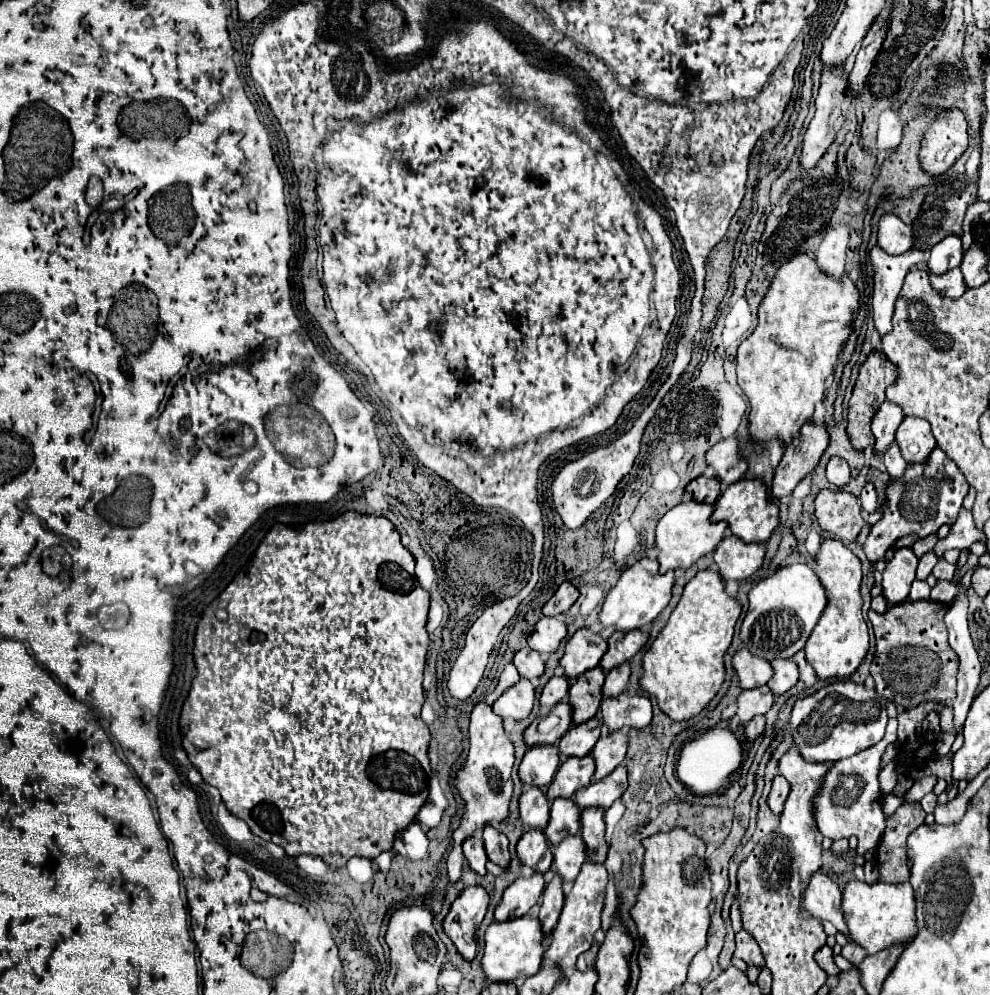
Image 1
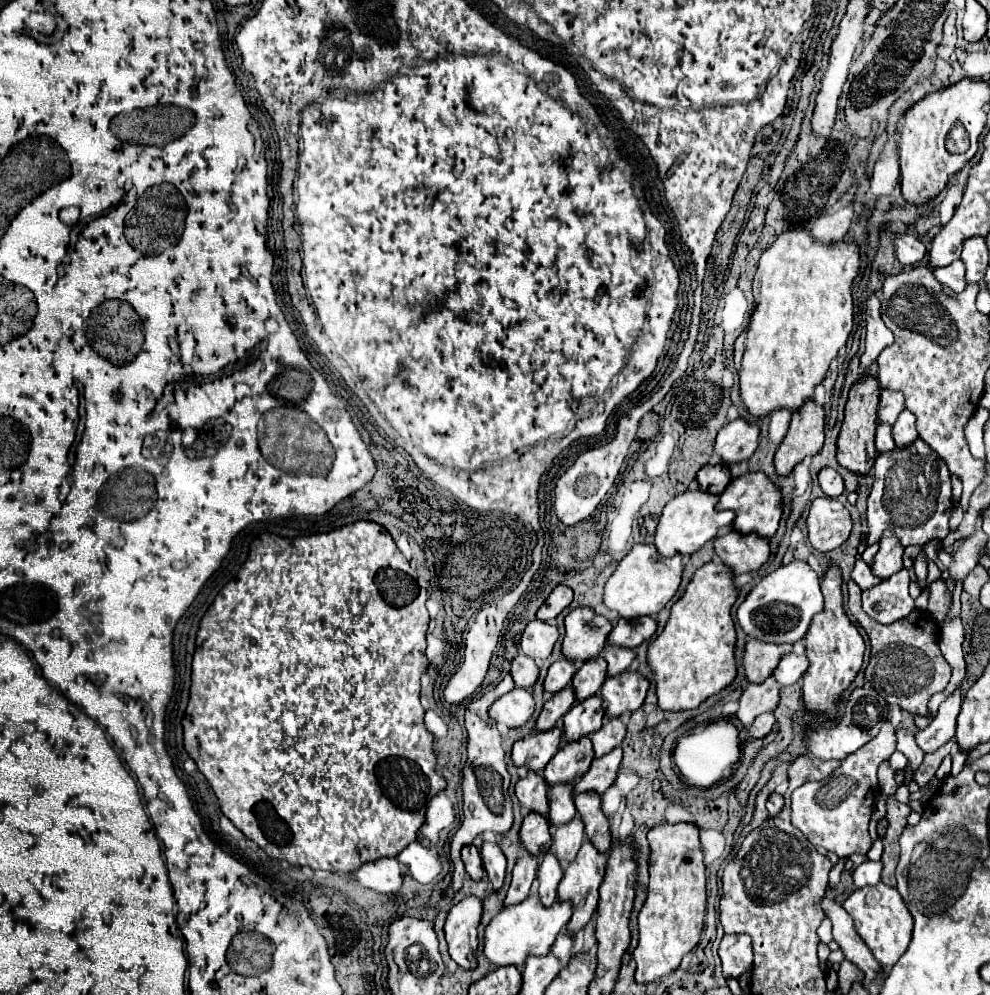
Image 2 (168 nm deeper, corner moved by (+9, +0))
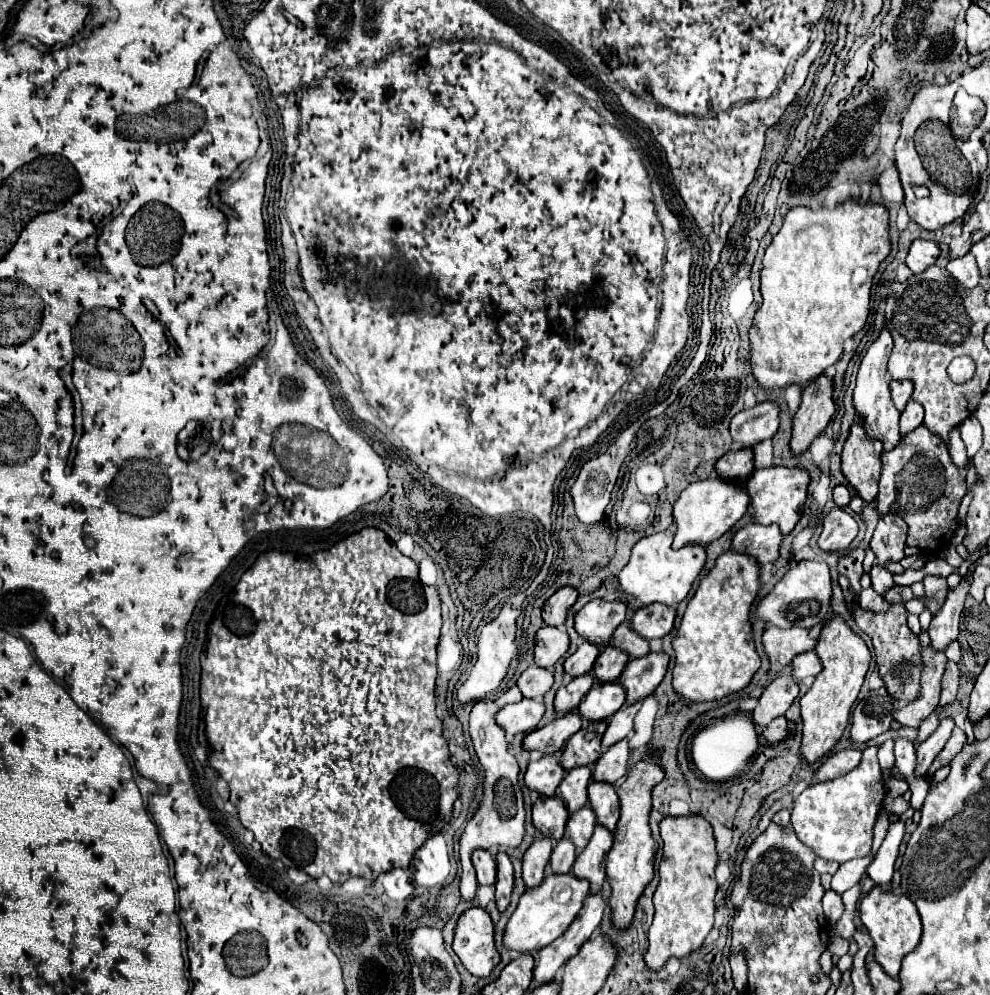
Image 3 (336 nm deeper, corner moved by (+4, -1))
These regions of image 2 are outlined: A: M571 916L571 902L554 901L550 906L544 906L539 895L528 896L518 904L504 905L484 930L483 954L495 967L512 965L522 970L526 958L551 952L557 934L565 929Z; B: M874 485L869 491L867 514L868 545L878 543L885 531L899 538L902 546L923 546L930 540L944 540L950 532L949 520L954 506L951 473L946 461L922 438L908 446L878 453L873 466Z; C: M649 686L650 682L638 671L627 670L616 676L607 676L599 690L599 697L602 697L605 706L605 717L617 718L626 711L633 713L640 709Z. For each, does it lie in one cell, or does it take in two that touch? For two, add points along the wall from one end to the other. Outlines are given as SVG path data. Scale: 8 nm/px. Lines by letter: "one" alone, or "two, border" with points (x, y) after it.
A: one
B: one
C: one

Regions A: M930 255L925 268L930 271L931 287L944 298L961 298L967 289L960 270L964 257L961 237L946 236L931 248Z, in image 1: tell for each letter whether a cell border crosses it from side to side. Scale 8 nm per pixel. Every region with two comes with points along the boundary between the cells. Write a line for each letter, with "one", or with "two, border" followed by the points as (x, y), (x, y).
A: two, border (959, 267), (955, 266), (941, 274), (930, 273)

